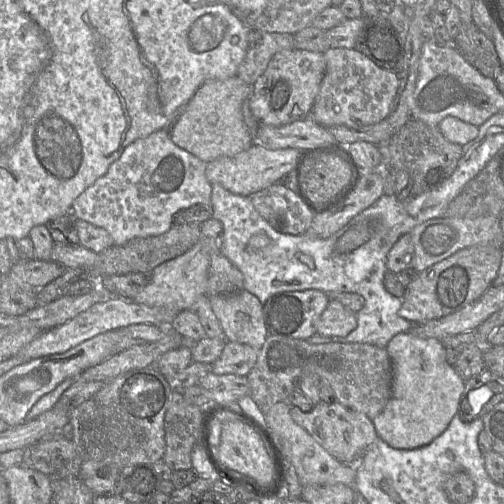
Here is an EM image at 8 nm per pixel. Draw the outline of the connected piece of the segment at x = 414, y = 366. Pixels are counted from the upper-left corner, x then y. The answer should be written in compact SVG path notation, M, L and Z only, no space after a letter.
M412 333L395 335L386 345L392 364L392 395L384 410L372 421L376 434L390 447L395 449L416 449L423 447L449 426L452 418L460 412L460 400L465 381L458 375L445 357L445 347L435 338L421 338Z

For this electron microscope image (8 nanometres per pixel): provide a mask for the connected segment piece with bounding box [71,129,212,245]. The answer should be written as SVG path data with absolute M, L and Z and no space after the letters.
M159 130L129 144L110 165L107 173L73 201L71 213L76 219L106 229L114 245L123 245L137 237L163 234L173 226L172 218L177 211L195 204L211 203L212 186L206 178L205 168L205 162L178 147L170 139L169 130Z

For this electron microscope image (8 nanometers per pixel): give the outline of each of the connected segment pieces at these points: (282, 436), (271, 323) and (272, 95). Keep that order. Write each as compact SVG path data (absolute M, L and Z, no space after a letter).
M287 401L274 404L265 414L268 432L280 448L285 459L293 465L302 486L323 486L342 483L353 486L356 469L352 464L344 464L330 455L301 426L296 424L290 415L291 405Z
M309 289L271 296L263 304L268 335L307 340L317 334L317 324L330 302L328 294Z
M301 49L278 52L251 86L250 110L259 124L283 126L310 116L326 70L323 53Z

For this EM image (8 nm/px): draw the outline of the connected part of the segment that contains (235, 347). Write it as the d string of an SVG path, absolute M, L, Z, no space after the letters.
M227 341L221 355L212 363L211 371L217 375L247 376L254 367L258 354L259 350L250 345Z

